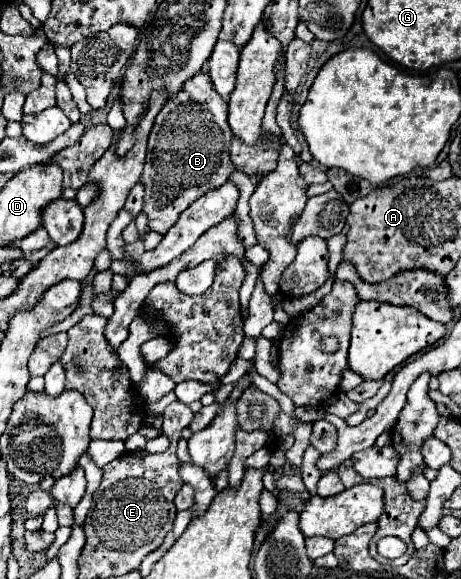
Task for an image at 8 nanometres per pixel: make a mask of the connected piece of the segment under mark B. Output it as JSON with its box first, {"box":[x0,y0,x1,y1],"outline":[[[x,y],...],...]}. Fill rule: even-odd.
{"box":[139,71,235,235],"outline":[[[201,71],[201,75],[185,83],[175,99],[163,105],[149,135],[145,169],[139,181],[145,187],[143,213],[151,231],[165,235],[199,195],[229,181],[229,175],[235,171],[229,157],[231,139],[233,131],[227,123],[227,103],[215,93],[209,75]]]}

